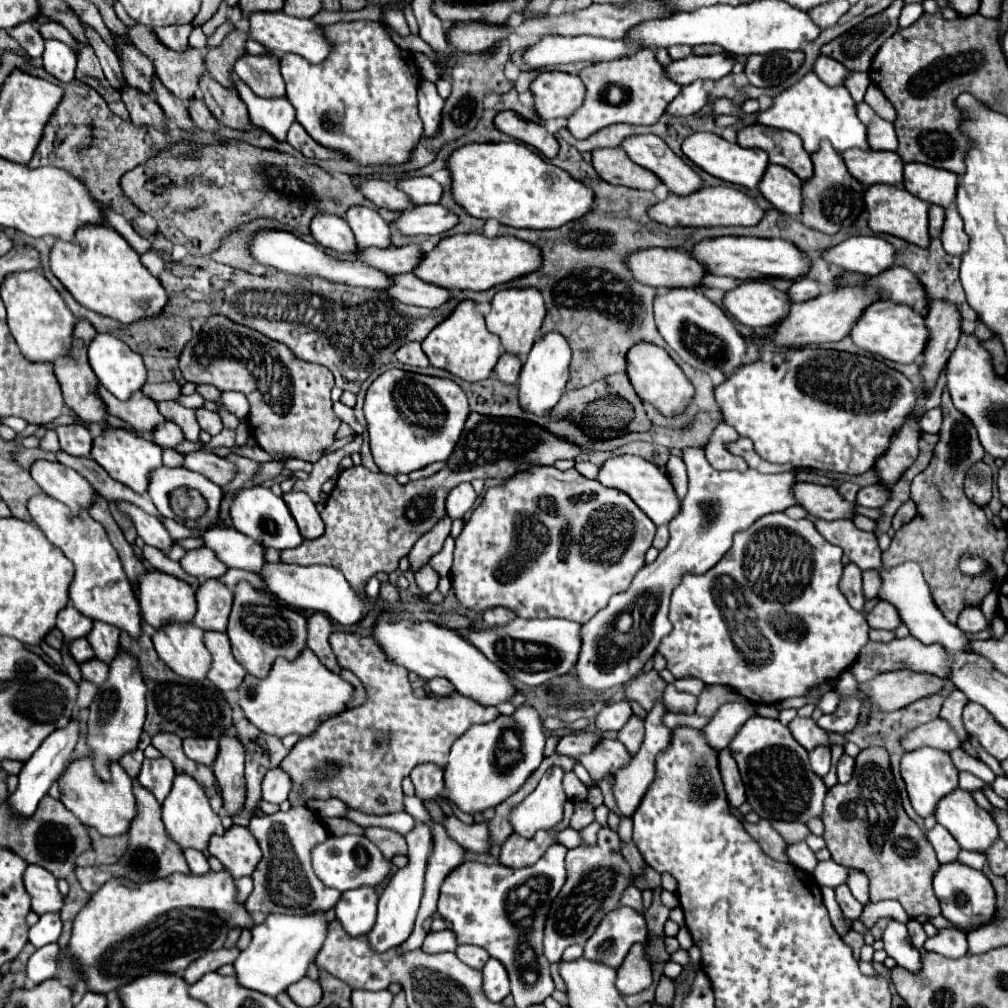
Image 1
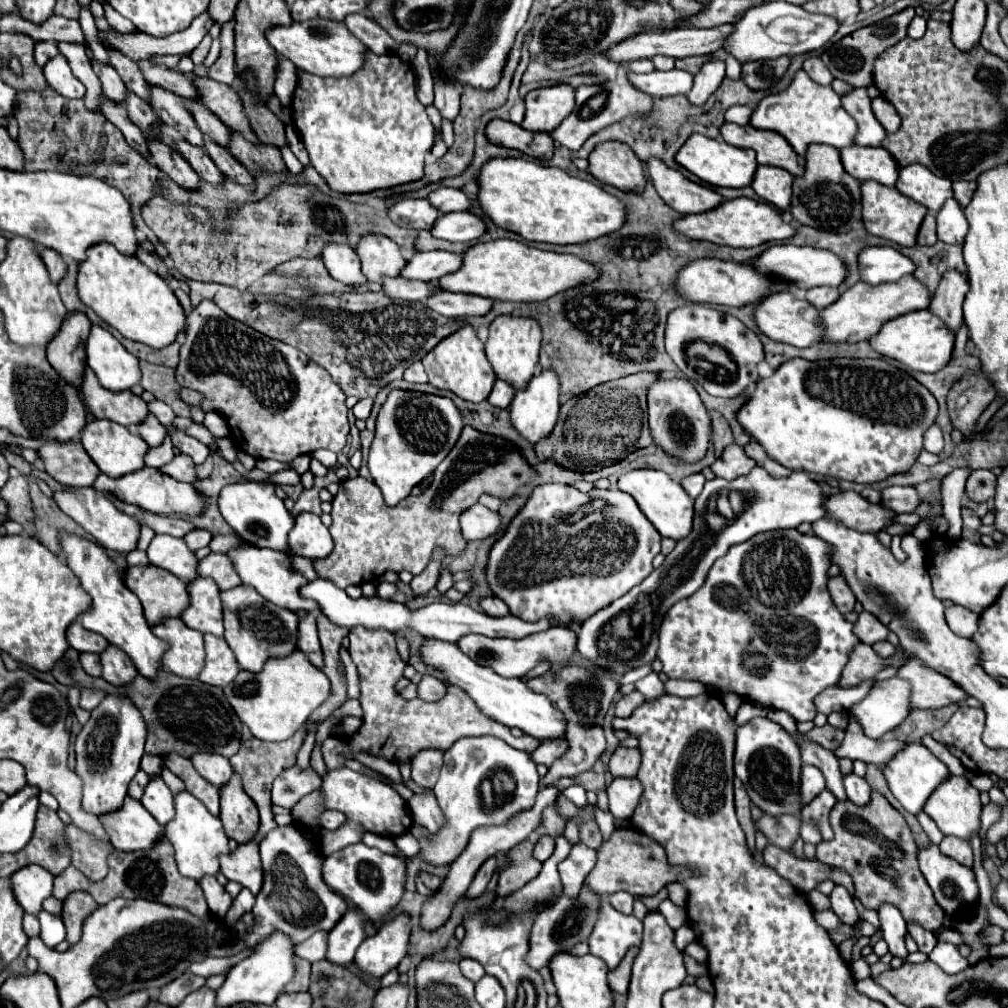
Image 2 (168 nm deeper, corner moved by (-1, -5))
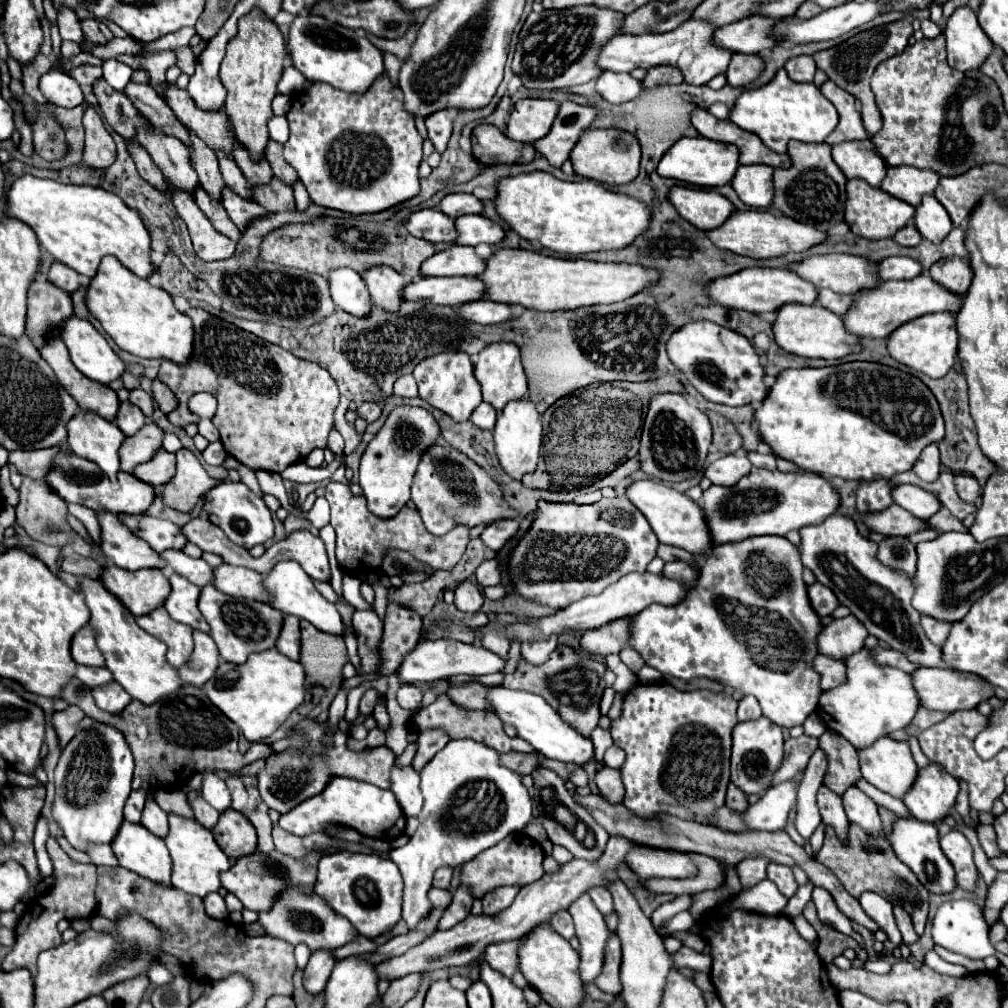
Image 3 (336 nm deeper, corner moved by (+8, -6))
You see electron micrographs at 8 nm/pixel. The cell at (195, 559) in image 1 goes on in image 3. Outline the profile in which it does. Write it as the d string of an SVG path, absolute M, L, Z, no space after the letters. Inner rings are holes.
M232 564L218 566L214 570L214 586L228 596L240 596L266 604L270 600L270 594L264 588L264 576L240 566Z

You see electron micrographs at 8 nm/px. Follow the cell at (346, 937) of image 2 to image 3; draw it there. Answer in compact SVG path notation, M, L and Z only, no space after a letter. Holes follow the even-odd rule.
M316 950L316 952L312 952L310 962L304 968L304 988L310 994L314 994L314 996L322 994L334 964L336 964L336 960L332 958L330 950Z

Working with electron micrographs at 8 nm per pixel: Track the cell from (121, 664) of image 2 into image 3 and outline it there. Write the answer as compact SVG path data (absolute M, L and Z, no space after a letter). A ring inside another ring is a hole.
M116 682L106 684L104 688L94 688L92 696L94 696L96 706L110 714L120 714L132 702L128 692L124 692L124 688L120 688L120 684Z

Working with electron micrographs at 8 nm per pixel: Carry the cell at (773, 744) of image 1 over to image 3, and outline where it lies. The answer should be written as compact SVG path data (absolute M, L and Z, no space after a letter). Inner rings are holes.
M768 718L738 722L732 732L732 784L736 784L746 794L762 794L772 780L772 774L780 766L784 756L784 740L780 726L772 724Z

